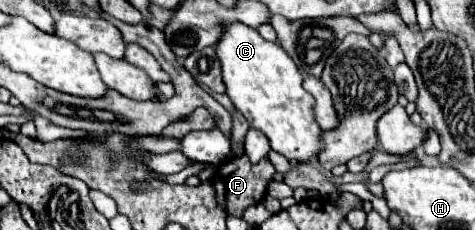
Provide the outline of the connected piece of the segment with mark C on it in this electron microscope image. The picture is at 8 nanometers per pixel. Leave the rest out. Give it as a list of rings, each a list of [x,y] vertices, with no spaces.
[[[225,23],[223,33],[219,41],[215,43],[215,53],[221,63],[221,73],[223,73],[223,83],[227,87],[227,95],[237,107],[237,111],[251,123],[251,127],[259,129],[271,143],[271,149],[285,155],[289,161],[307,161],[313,155],[321,151],[319,143],[319,133],[321,127],[315,123],[311,107],[313,107],[313,97],[303,89],[303,75],[299,73],[297,65],[293,59],[283,51],[279,43],[267,41],[259,35],[257,29],[251,29],[245,23]]]

